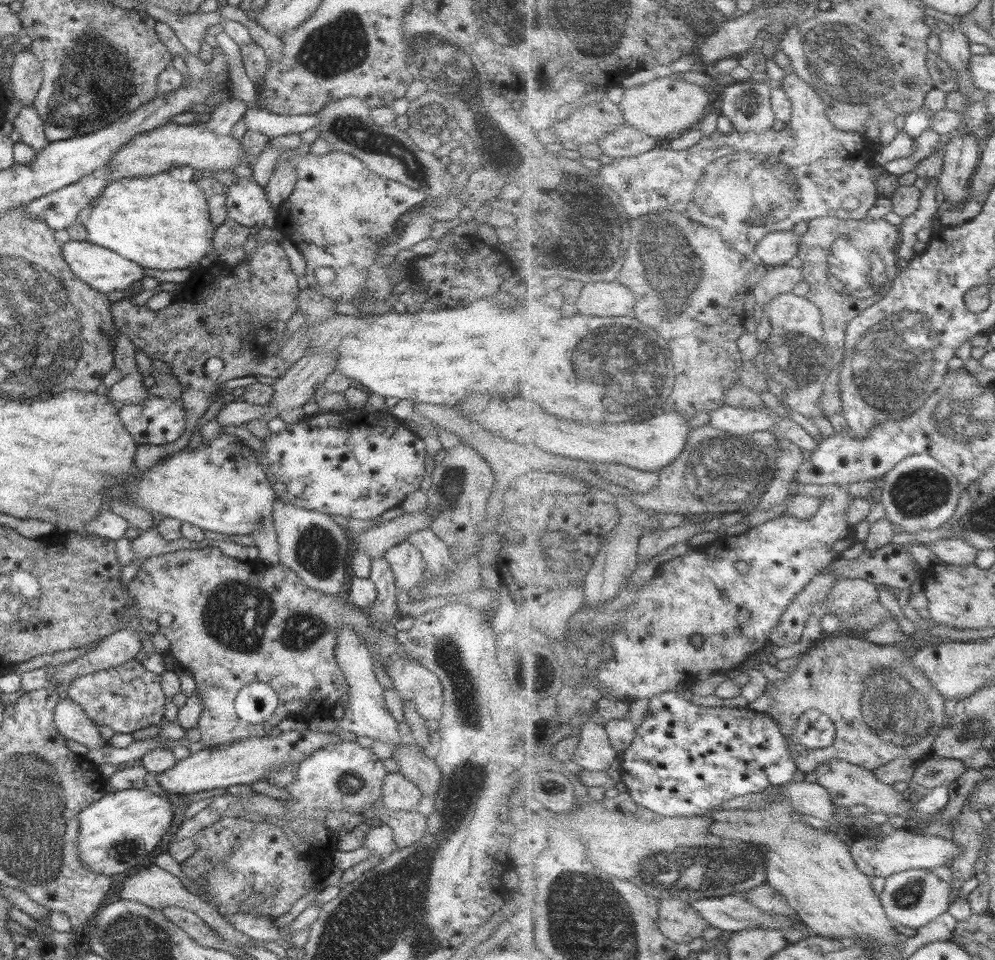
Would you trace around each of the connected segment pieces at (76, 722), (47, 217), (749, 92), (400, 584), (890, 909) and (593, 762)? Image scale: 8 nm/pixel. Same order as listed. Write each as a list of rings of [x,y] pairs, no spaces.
[[[67,697],[57,701],[52,719],[61,736],[83,744],[88,750],[106,747],[108,744],[107,740],[101,739],[97,726],[89,720],[82,708]]]
[[[97,168],[56,192],[31,200],[24,212],[40,218],[52,231],[65,230],[74,223],[78,212],[99,196],[107,182],[108,170]]]
[[[768,81],[726,82],[718,110],[731,119],[737,131],[769,130],[778,119],[772,107],[772,89]]]
[[[407,541],[387,549],[382,554],[382,559],[391,569],[396,590],[407,593],[414,584],[419,584],[420,580],[426,578],[422,553]]]
[[[915,868],[889,876],[883,891],[880,900],[887,917],[895,924],[908,926],[915,930],[927,926],[929,922],[933,922],[941,914],[948,912],[954,902],[951,898],[952,891],[949,884],[925,868]]]
[[[588,720],[579,735],[580,743],[572,761],[585,770],[608,771],[615,757],[620,755],[611,744],[606,725]]]

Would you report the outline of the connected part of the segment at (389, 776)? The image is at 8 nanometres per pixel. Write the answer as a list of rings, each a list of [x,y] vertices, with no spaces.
[[[387,773],[382,780],[378,805],[388,811],[413,811],[422,794],[402,774]]]

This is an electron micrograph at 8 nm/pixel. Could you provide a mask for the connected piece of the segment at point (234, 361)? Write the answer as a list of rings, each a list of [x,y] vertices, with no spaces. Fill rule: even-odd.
[[[256,240],[255,252],[245,255],[232,266],[217,261],[211,266],[207,263],[206,259],[191,269],[190,279],[178,287],[177,296],[161,310],[136,307],[131,303],[131,295],[110,305],[116,330],[126,336],[134,348],[148,355],[149,360],[165,362],[182,390],[179,400],[183,403],[185,417],[183,434],[164,445],[137,445],[133,462],[139,472],[145,472],[177,451],[186,449],[195,424],[210,406],[211,395],[225,380],[257,374],[276,379],[291,366],[276,356],[277,351],[269,357],[265,355],[270,342],[282,339],[285,323],[298,308],[297,277],[291,271],[280,243]],[[209,358],[220,358],[222,369],[205,373],[203,364]]]

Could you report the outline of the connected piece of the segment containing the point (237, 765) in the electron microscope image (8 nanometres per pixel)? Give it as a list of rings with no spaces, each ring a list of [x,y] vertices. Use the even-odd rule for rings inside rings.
[[[307,728],[301,731],[273,732],[261,738],[249,735],[235,742],[207,747],[191,753],[186,758],[175,760],[167,770],[155,775],[155,782],[164,792],[178,796],[199,792],[199,790],[225,789],[233,784],[251,785],[254,781],[260,780],[263,773],[271,769],[278,769],[283,763],[296,762],[299,764],[313,750],[325,745],[340,743],[341,741],[332,733],[335,731],[319,733],[319,731],[310,731]]]

